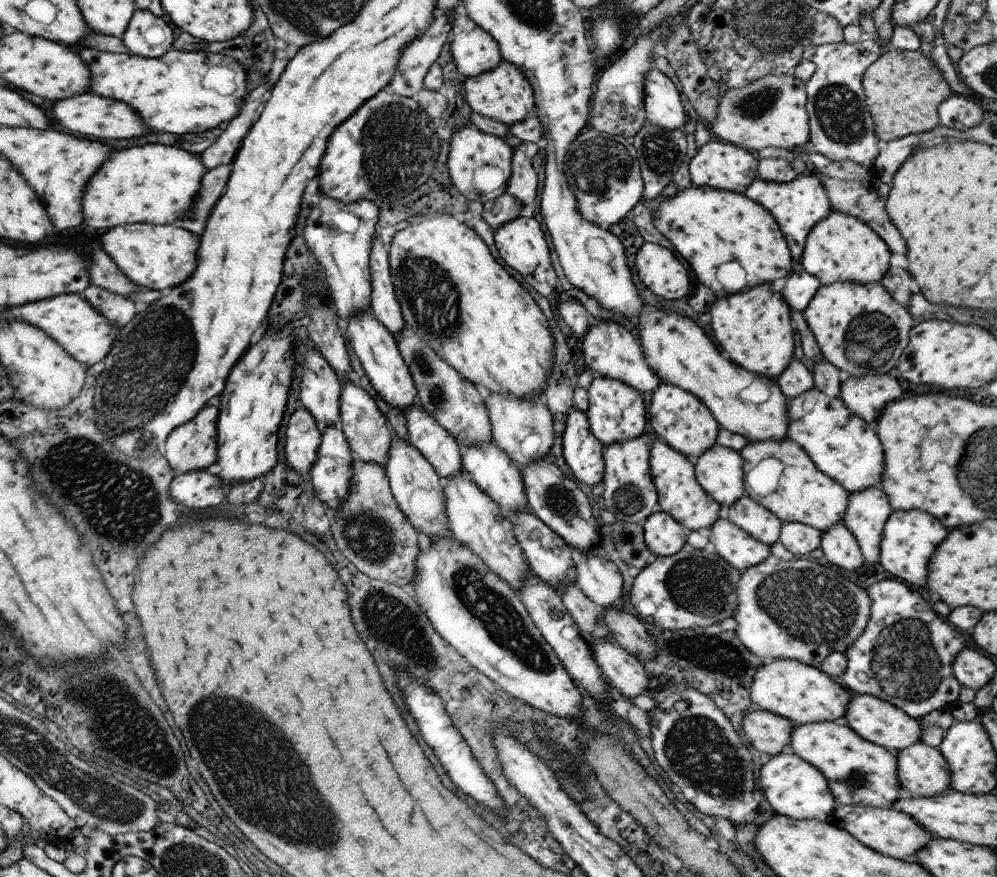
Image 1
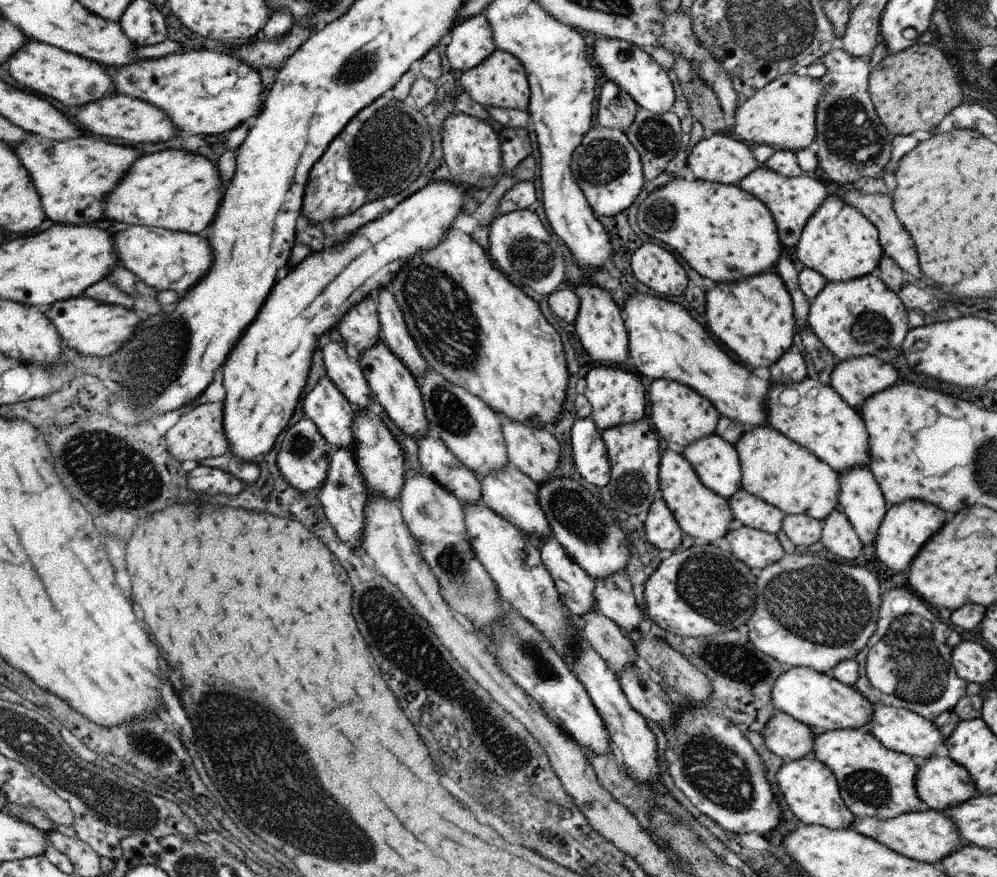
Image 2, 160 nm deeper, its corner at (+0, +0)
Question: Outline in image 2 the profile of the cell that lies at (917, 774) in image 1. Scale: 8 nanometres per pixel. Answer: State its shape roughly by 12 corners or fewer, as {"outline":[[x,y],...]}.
{"outline":[[935,754],[919,767],[921,800],[941,813],[980,795],[963,766]]}

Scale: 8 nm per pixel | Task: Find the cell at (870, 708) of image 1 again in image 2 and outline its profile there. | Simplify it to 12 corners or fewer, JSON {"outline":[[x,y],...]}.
{"outline":[[873,705],[866,730],[886,748],[930,758],[946,737],[914,711]]}

